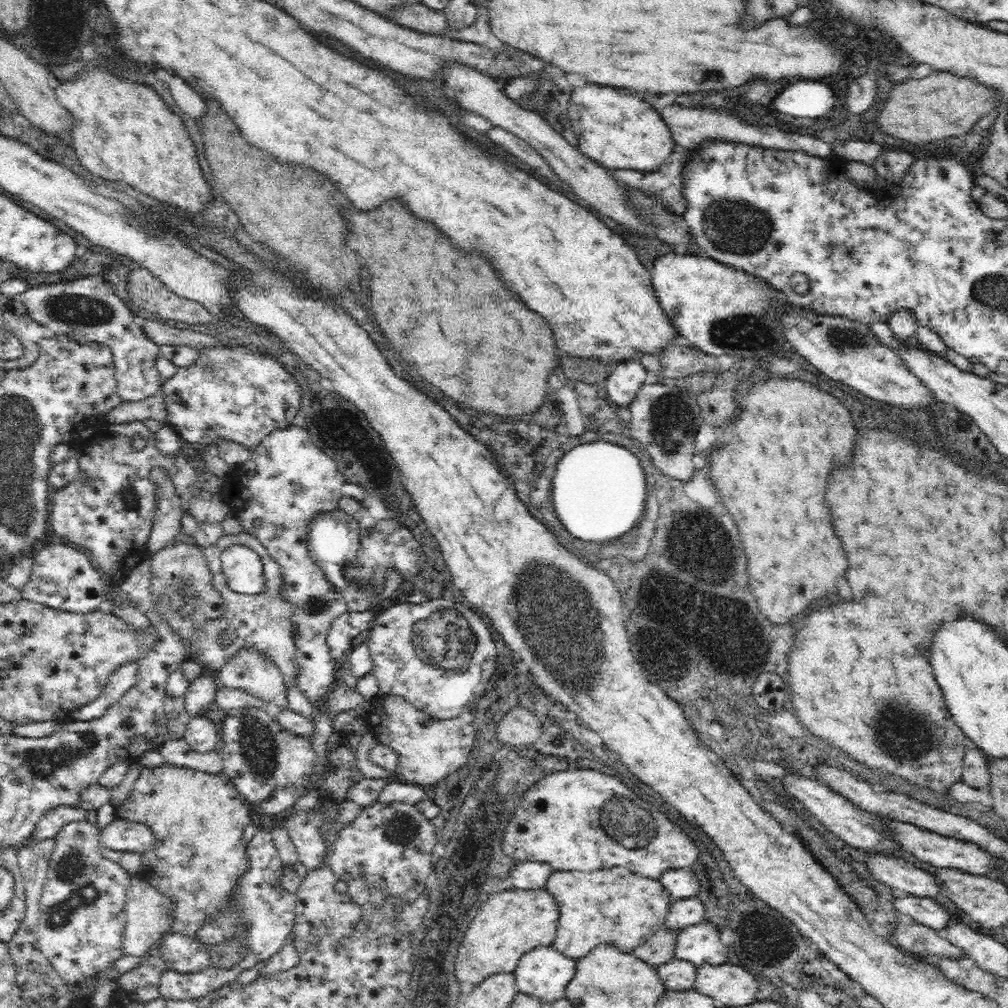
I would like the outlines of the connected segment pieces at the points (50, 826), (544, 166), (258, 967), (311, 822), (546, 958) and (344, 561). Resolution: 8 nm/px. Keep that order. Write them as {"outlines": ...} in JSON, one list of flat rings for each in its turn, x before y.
{"outlines":[[[53,806,41,815,35,824,35,829,31,832,27,843,44,842,55,836,64,828,67,822,75,822,86,819,86,809,81,806,72,808,70,806]],[[493,125,486,130,486,134,488,134,490,140,502,144,502,146,508,148,510,152,514,152,518,158,522,158,522,160,526,160,528,164,540,168,544,174,550,169,548,164,544,161,544,157,536,149,530,146,526,140,523,140,521,136,513,134,500,126]],[[292,929,281,942,279,949,269,959,260,959,252,968,240,974,238,981,249,983,256,980,262,972,274,973,275,970,289,969,300,964,300,951,296,947,296,931]],[[291,811,289,819,286,819,284,824,297,850,299,861,304,864,307,871,316,870,326,854,324,843,317,829,319,814,320,811,301,814]],[[540,946,524,954,516,962,512,972,515,987,520,994,536,997,547,1006,566,997,566,987,575,975,575,964,575,959,566,958,563,954,554,951,551,946]],[[333,509,330,512,317,514,312,522,312,530,308,538,308,546,314,554,315,562,326,571,326,577,339,591,348,590,354,581,348,578,347,571,350,566,359,562,362,534,358,520,345,512]]]}

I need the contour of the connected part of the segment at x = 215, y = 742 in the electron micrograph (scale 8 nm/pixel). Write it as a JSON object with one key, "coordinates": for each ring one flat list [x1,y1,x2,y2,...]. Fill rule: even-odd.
{"coordinates":[[205,714,190,718,185,739,193,750,202,753,217,751,221,745,216,721]]}

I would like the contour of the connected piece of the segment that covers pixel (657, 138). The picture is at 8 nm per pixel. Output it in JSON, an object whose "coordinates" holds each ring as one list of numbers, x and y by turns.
{"coordinates":[[590,84,584,90,572,92,568,110,579,149,604,169,652,172,658,170,672,154,672,138,666,124,644,100,622,96,608,86]]}

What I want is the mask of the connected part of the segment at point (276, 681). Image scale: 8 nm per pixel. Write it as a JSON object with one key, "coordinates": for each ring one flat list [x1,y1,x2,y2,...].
{"coordinates":[[243,646,220,668,225,687,242,688,251,694,270,699,286,707,285,680,282,669,256,646]]}

